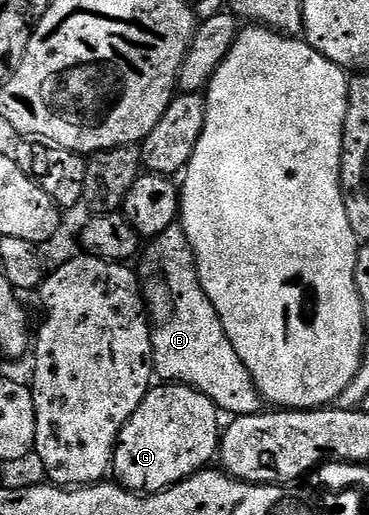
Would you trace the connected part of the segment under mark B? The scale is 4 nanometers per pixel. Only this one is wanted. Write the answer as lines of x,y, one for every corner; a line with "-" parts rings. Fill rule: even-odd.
181,223
168,226
164,234
153,237
145,245
141,260
154,283
150,289
145,289
144,296
152,309
150,341
157,379
195,388
212,398
219,413
230,412
231,417
263,411
264,401
248,366
244,366
240,354
236,354
236,346
232,346
216,314
216,306
212,306
208,294
204,294
194,251

